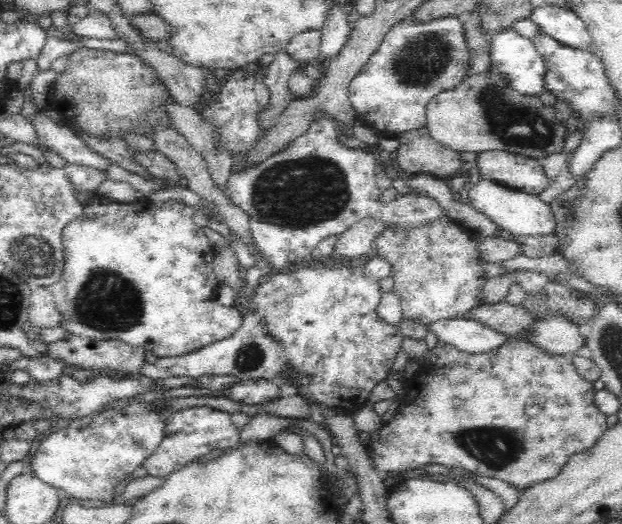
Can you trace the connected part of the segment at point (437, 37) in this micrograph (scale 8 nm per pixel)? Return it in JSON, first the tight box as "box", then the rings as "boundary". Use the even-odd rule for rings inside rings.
{"box":[347,16,472,139],"boundary":[[[411,16],[397,21],[387,32],[371,58],[349,82],[347,99],[354,110],[355,123],[367,127],[380,138],[395,139],[405,132],[427,126],[427,106],[440,92],[453,90],[472,71],[472,52],[465,38],[464,23],[457,16],[420,20]]]}

